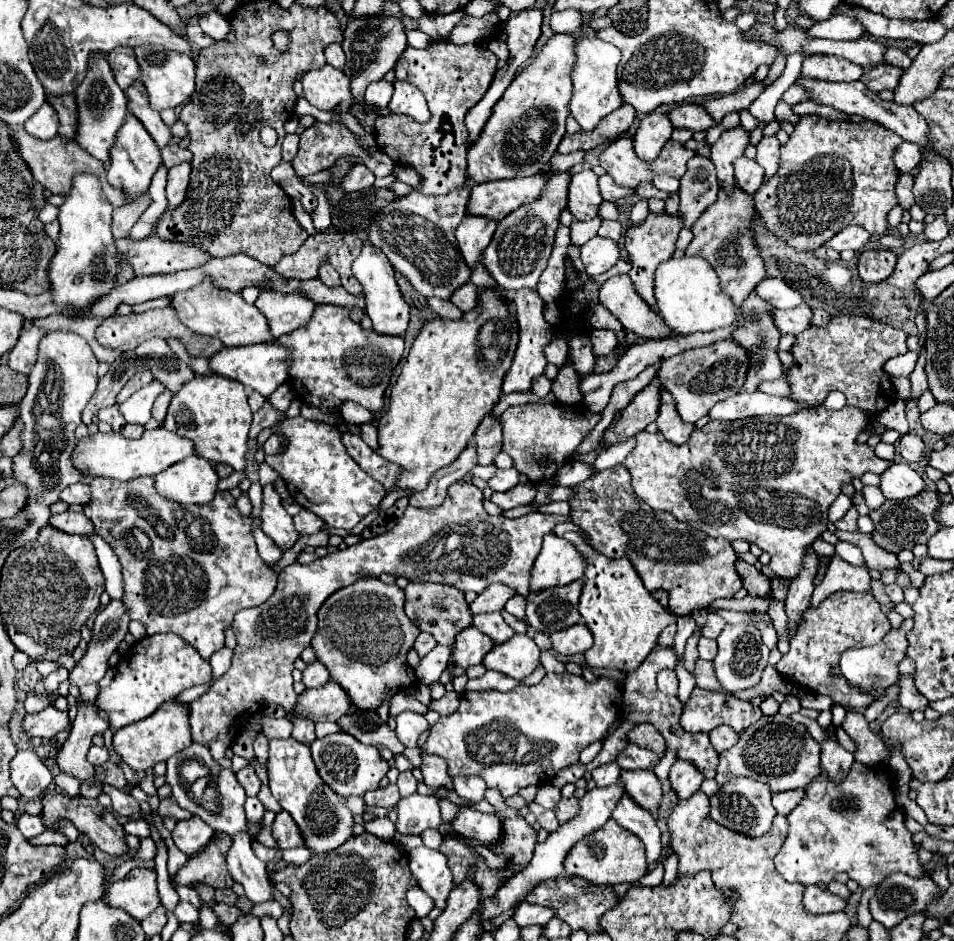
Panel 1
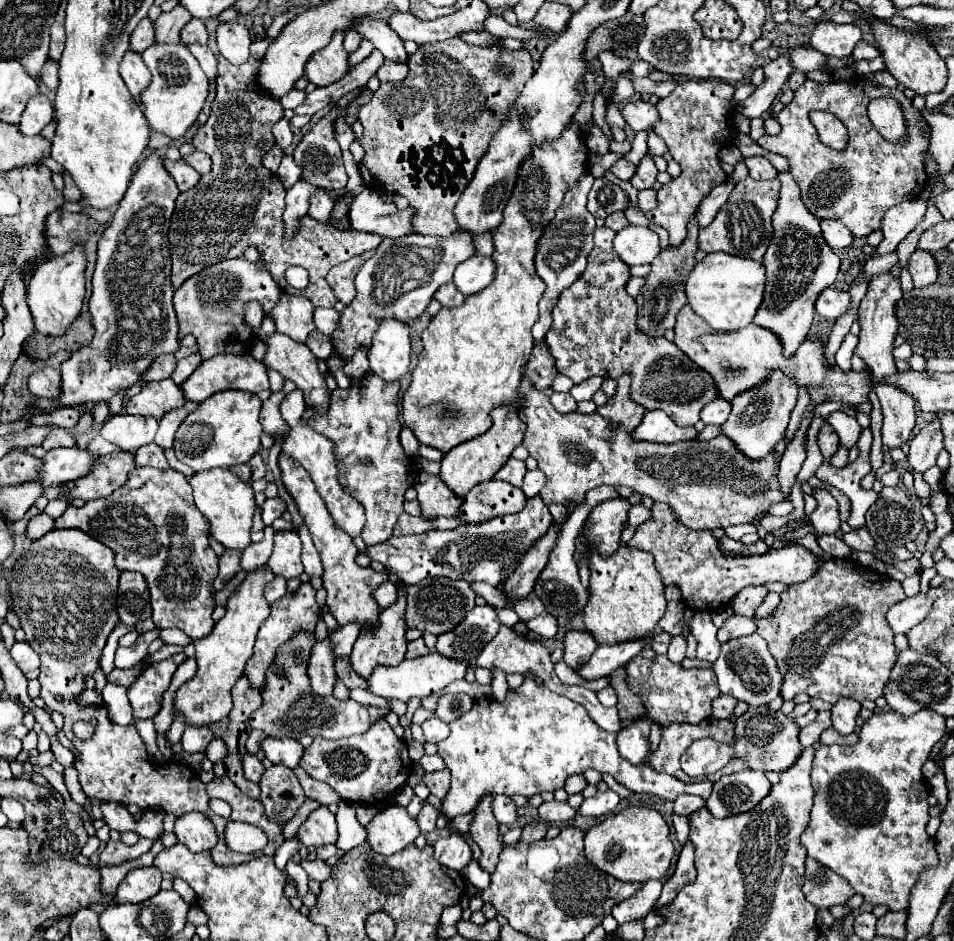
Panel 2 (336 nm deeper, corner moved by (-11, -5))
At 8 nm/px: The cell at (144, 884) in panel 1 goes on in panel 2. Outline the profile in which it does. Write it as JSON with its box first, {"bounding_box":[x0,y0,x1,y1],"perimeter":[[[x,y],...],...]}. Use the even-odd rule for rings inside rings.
{"bounding_box":[115,867,161,903],"perimeter":[[[137,867],[125,875],[115,895],[119,903],[143,903],[161,889],[161,871],[157,867]]]}

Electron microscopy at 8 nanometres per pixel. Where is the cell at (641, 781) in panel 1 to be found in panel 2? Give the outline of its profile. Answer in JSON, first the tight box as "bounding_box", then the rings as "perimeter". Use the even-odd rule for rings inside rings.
{"bounding_box":[617,719,649,765],"perimeter":[[[633,719],[623,723],[621,733],[617,733],[617,747],[619,753],[631,761],[633,765],[645,763],[649,755],[649,727],[647,719]]]}

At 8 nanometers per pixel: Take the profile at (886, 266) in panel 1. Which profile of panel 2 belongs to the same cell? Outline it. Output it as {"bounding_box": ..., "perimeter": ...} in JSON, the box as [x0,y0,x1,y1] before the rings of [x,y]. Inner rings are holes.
{"bounding_box":[907,249,937,287],"perimeter":[[[917,249],[911,257],[909,257],[909,265],[907,265],[915,287],[927,287],[933,285],[937,281],[937,261],[931,253]]]}

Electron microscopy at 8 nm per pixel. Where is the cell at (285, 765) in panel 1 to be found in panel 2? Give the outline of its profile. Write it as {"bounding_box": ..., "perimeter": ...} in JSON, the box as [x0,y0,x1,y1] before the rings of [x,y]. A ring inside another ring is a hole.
{"bounding_box":[261,737,303,769],"perimeter":[[[265,737],[261,741],[261,751],[271,763],[281,763],[289,769],[299,765],[299,759],[303,755],[303,747],[295,739],[271,739]]]}

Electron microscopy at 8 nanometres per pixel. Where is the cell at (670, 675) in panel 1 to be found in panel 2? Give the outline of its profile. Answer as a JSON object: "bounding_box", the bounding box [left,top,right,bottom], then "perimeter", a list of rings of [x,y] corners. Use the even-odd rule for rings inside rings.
{"bounding_box":[667,637,687,663],"perimeter":[[[673,637],[673,641],[669,643],[667,657],[669,657],[673,663],[681,663],[681,661],[685,659],[685,649],[687,649],[685,637]]]}

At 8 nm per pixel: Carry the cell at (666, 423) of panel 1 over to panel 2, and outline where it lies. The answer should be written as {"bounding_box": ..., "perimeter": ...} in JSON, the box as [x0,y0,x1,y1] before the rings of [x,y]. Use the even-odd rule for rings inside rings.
{"bounding_box":[631,411,697,445],"perimeter":[[[661,411],[645,413],[641,425],[631,433],[633,441],[649,441],[649,443],[663,443],[663,445],[689,441],[695,439],[695,435],[697,435],[695,427],[679,427]]]}

